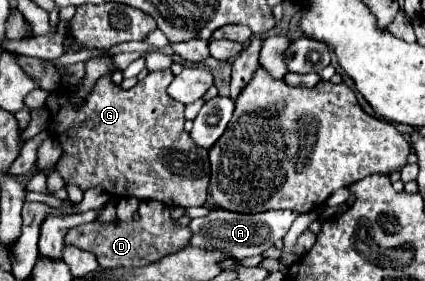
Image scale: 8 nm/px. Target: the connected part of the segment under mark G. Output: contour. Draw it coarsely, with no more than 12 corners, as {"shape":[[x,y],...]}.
{"shape":[[152,71],[48,93],[56,171],[82,191],[202,207],[208,151]]}

